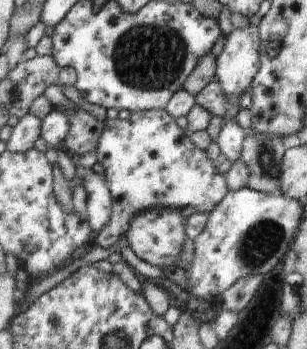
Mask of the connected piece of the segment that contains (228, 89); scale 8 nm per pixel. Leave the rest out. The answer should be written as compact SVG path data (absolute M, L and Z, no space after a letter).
M249 24L244 29L233 29L232 33L226 36L222 52L216 56L216 73L215 76L220 82L223 92L227 96L227 112L223 119L226 121L234 120L236 114L240 111L238 108L238 100L244 91L251 87L252 80L259 68L259 47L260 38L257 27Z

